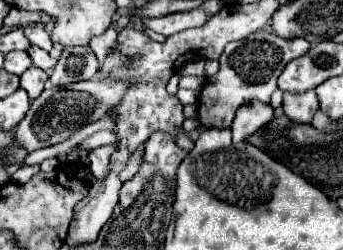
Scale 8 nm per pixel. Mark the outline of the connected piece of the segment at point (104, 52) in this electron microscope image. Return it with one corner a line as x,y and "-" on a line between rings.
110,25
110,29
106,31
106,35
94,37
90,41
90,49
94,51
98,63
104,63
104,59
118,47
118,31
114,25

